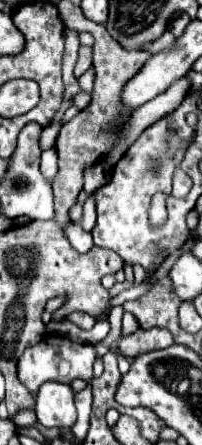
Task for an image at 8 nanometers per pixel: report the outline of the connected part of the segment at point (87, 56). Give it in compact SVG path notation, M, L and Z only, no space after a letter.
M81 46L79 48L79 60L77 60L77 64L75 64L75 78L79 78L83 72L87 72L89 70L89 66L91 66L91 48L89 46Z

